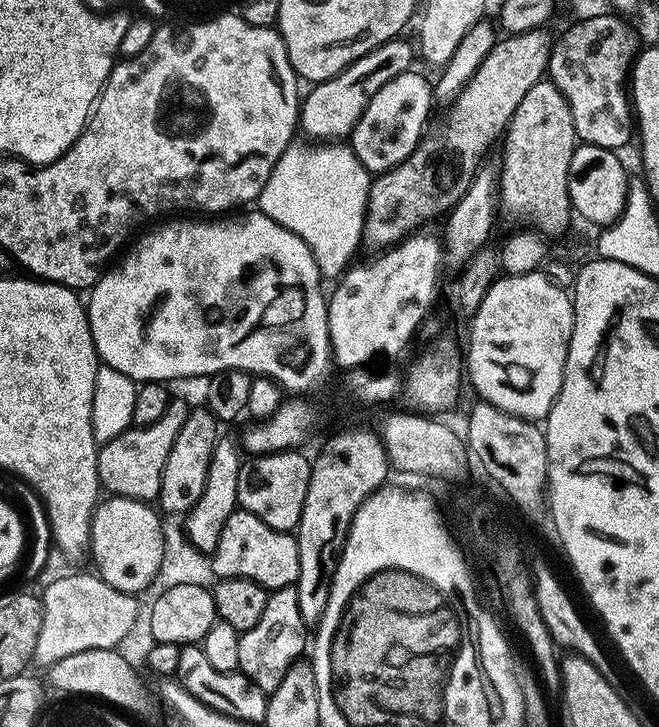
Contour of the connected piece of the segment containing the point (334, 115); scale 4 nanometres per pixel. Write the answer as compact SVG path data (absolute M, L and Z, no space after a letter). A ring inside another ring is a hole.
M397 38L394 40L387 40L382 46L378 46L374 50L370 50L364 55L362 58L358 58L353 64L350 66L346 66L341 72L338 73L334 78L330 78L329 80L321 80L319 83L315 85L316 88L312 93L305 95L303 97L301 106L300 106L300 114L298 117L298 128L301 133L305 132L307 139L312 142L340 142L345 138L351 137L352 131L354 130L354 126L358 122L358 118L362 118L362 110L366 110L366 106L370 102L370 98L374 98L374 94L378 94L378 90L382 90L382 86L386 86L386 82L390 82L390 78L398 78L398 74L402 74L403 72L409 71L413 67L412 64L412 50L414 54L414 48L407 44L404 41L404 38Z

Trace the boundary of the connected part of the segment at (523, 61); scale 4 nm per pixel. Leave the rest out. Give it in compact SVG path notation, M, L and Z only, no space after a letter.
M535 28L534 30L523 32L517 36L505 35L503 38L497 39L496 43L492 45L492 49L486 54L486 58L478 66L476 73L474 73L473 76L462 85L459 91L455 93L455 96L457 95L456 101L449 106L448 113L444 116L444 121L442 121L433 132L431 129L431 131L421 139L419 146L410 154L410 158L406 158L401 164L390 169L389 172L379 173L379 175L373 179L372 185L370 186L370 194L368 195L368 209L364 215L364 234L362 240L365 245L369 244L370 247L376 248L372 250L384 250L391 245L398 244L401 240L413 235L413 233L419 229L416 228L419 224L424 224L427 220L434 219L435 216L441 215L440 217L443 217L445 213L452 209L453 206L462 199L470 186L470 182L476 177L477 170L485 163L486 157L484 157L484 155L487 154L488 147L490 147L495 140L497 143L497 140L504 134L509 122L512 120L514 110L518 110L518 102L522 102L522 98L526 98L526 90L530 90L530 86L539 84L542 77L547 73L548 60L552 57L554 44L551 39L548 41L546 33L547 31L545 31L544 28Z

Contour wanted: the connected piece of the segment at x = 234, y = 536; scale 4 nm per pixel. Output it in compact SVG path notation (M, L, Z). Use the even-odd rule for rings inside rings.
M243 510L234 511L230 514L230 518L226 518L226 526L222 526L218 546L210 553L210 559L213 577L221 580L237 576L258 582L269 590L275 590L293 587L298 578L298 546L295 535L274 530L270 526L266 526L266 522L262 522L262 518L254 518L254 514Z

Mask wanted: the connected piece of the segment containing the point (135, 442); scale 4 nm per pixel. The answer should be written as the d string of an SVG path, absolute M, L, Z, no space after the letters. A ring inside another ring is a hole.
M169 399L166 414L145 428L127 428L118 438L103 441L96 453L98 478L101 489L113 496L125 496L135 500L152 502L160 495L162 470L166 470L166 458L170 458L170 446L178 438L178 430L186 426L190 404L184 400Z

